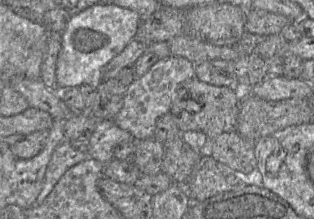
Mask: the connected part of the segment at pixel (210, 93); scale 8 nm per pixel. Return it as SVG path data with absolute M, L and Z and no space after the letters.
M193 77L183 83L181 83L175 93L175 97L173 99L172 105L171 105L171 110L170 114L174 118L180 133L186 132L186 131L198 131L204 133L210 140L214 139L218 135L224 133L224 132L232 132L232 131L237 131L237 120L239 116L239 101L241 99L241 91L237 89L237 77L236 77L236 87L220 87L220 86L214 86L211 84L207 84L205 82L200 81L196 77Z

